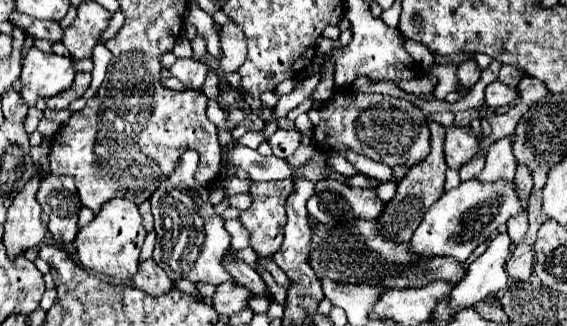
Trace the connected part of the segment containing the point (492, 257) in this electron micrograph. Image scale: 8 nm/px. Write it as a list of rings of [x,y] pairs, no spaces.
[[[500,233],[488,249],[468,265],[466,277],[460,285],[456,285],[450,293],[450,307],[470,307],[484,299],[490,293],[498,293],[506,287],[506,259],[510,255],[510,237],[508,233]]]

